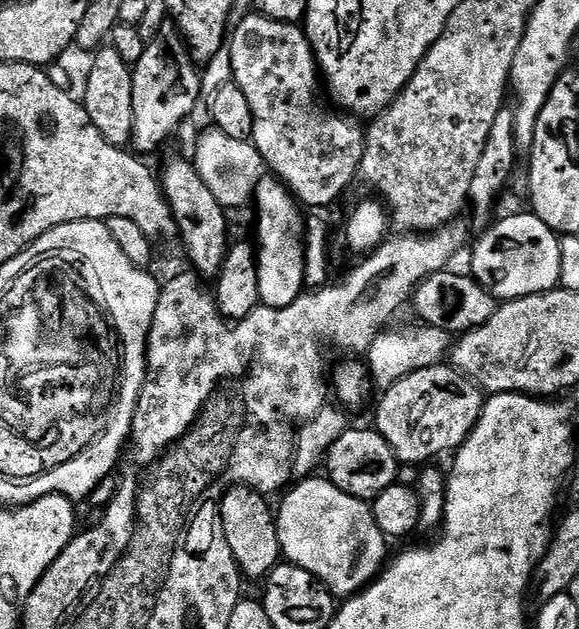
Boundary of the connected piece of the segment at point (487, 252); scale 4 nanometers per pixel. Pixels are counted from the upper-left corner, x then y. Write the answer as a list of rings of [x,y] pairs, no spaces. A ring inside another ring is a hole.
[[[533,213],[526,214],[507,215],[500,223],[492,222],[476,241],[475,248],[474,243],[470,248],[470,274],[499,301],[529,297],[559,287],[560,236]]]

